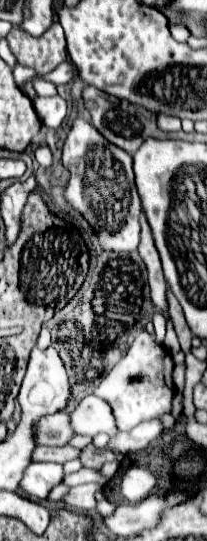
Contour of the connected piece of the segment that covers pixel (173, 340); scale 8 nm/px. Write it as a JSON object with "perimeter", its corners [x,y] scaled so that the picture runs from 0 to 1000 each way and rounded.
{"perimeter":[[[807,590],[807,623],[787,630],[787,638],[807,641],[816,652],[855,652],[865,649],[865,630],[855,630],[855,616],[836,612],[836,593]]]}

